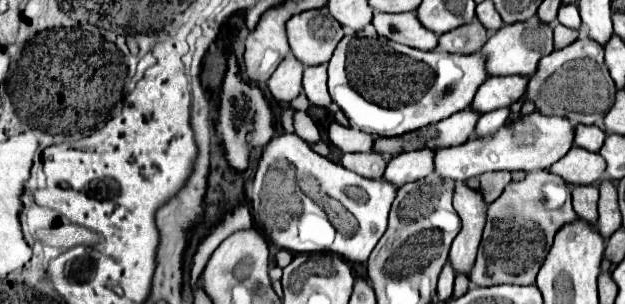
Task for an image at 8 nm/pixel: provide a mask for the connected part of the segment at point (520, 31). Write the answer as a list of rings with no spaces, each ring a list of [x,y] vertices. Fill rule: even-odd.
[[[533,16],[527,22],[515,22],[501,26],[479,50],[479,54],[485,60],[485,70],[489,76],[531,76],[535,72],[535,64],[553,52],[553,40],[551,40],[553,26],[539,22],[537,16]]]

